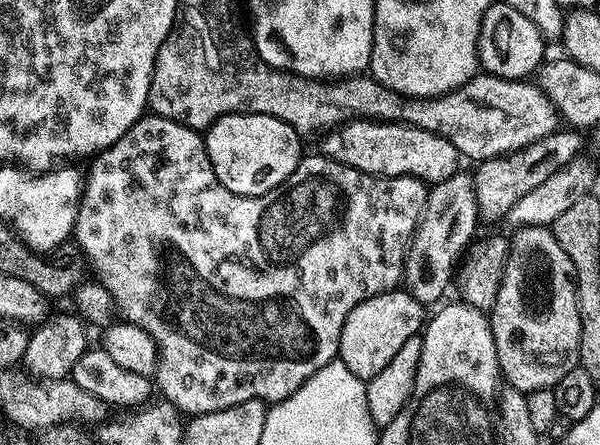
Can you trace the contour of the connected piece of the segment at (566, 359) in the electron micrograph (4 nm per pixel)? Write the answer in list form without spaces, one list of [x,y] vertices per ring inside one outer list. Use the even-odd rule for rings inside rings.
[[[522,227],[516,232],[519,233],[509,240],[503,285],[489,313],[499,371],[502,379],[507,379],[506,383],[513,388],[539,384],[539,374],[543,380],[557,383],[565,375],[567,366],[569,370],[579,367],[581,318],[579,299],[575,293],[573,262],[569,262],[569,254],[561,250],[550,227]],[[547,354],[553,354],[553,358]],[[543,362],[551,362],[553,372],[545,370]]]

